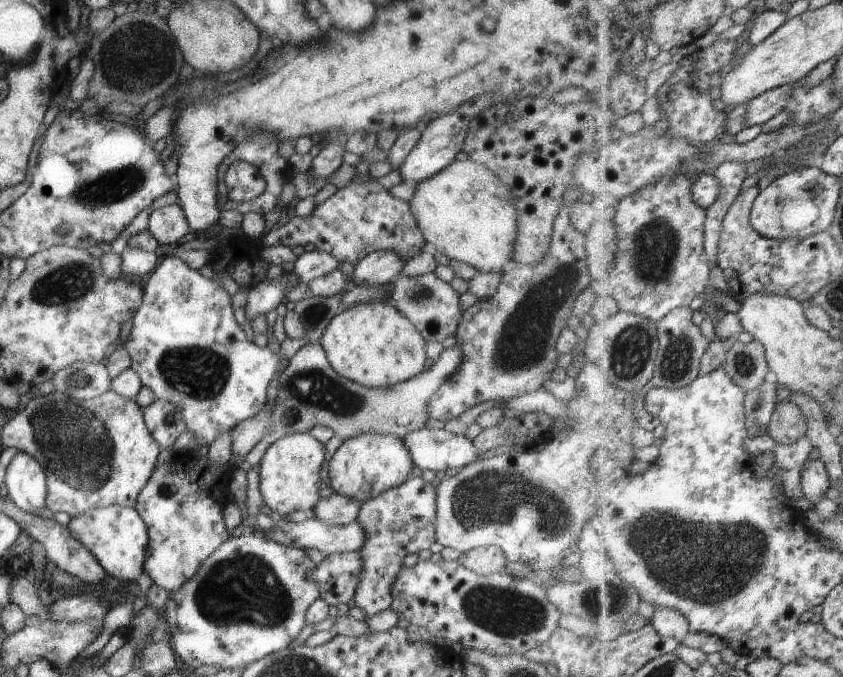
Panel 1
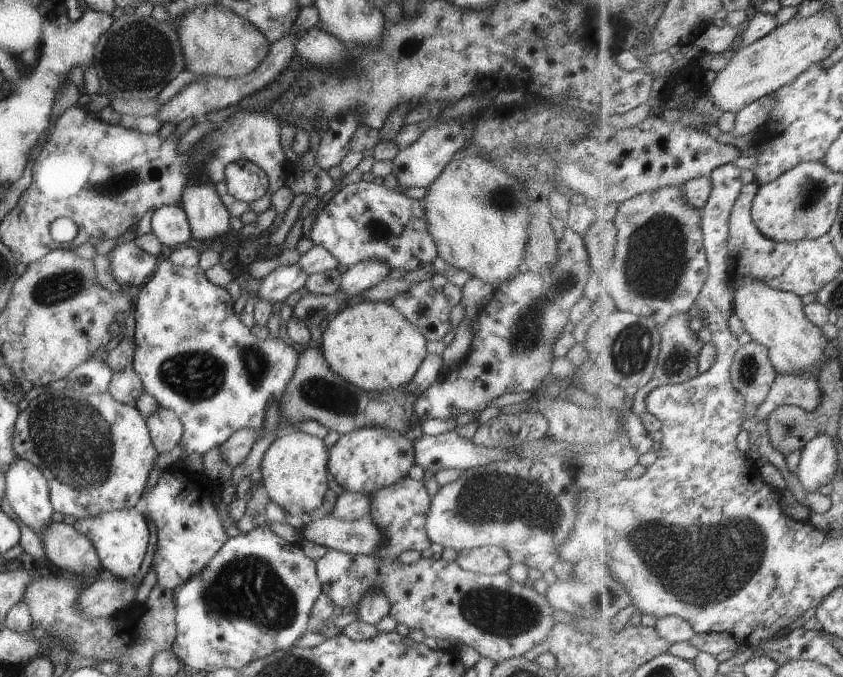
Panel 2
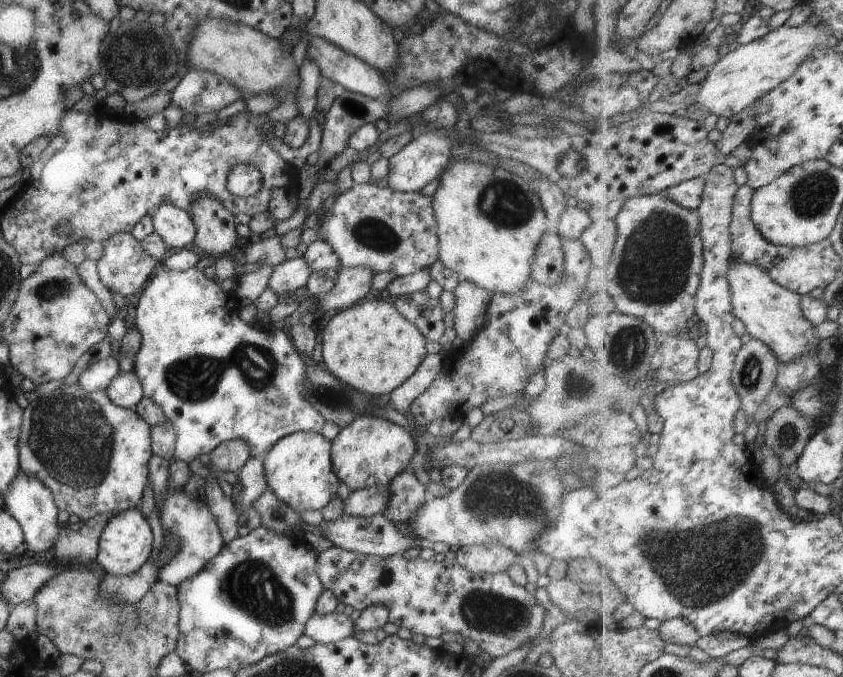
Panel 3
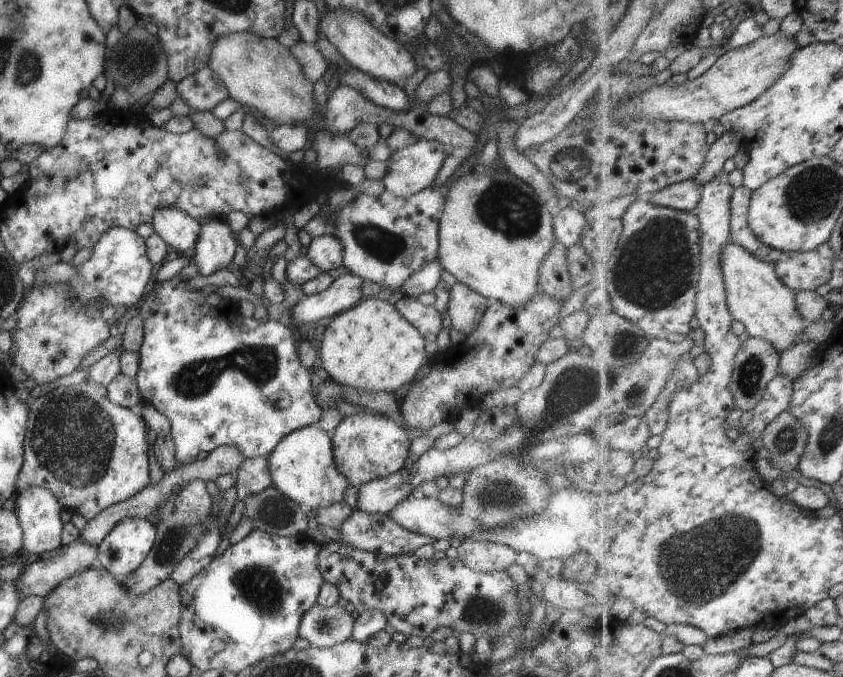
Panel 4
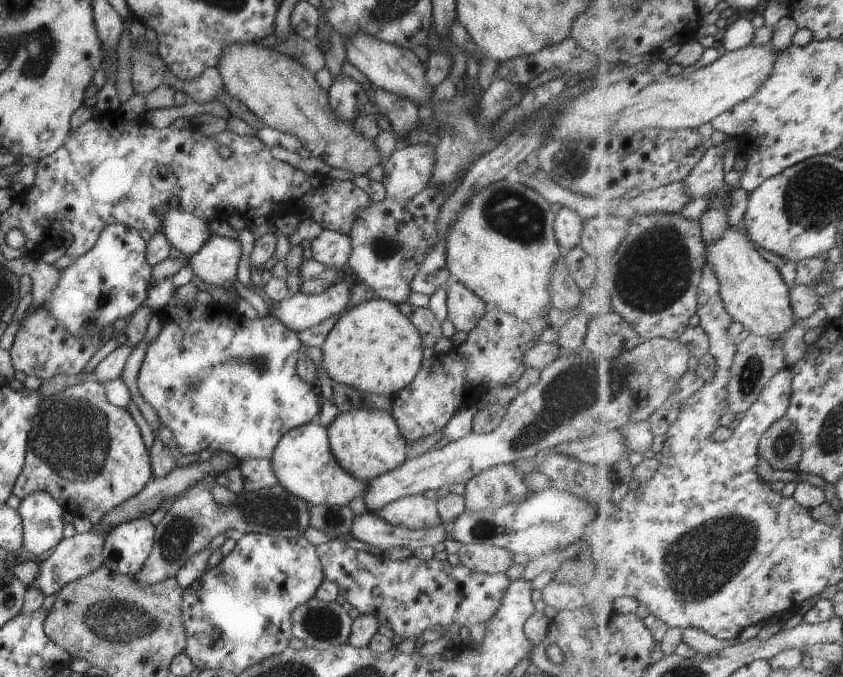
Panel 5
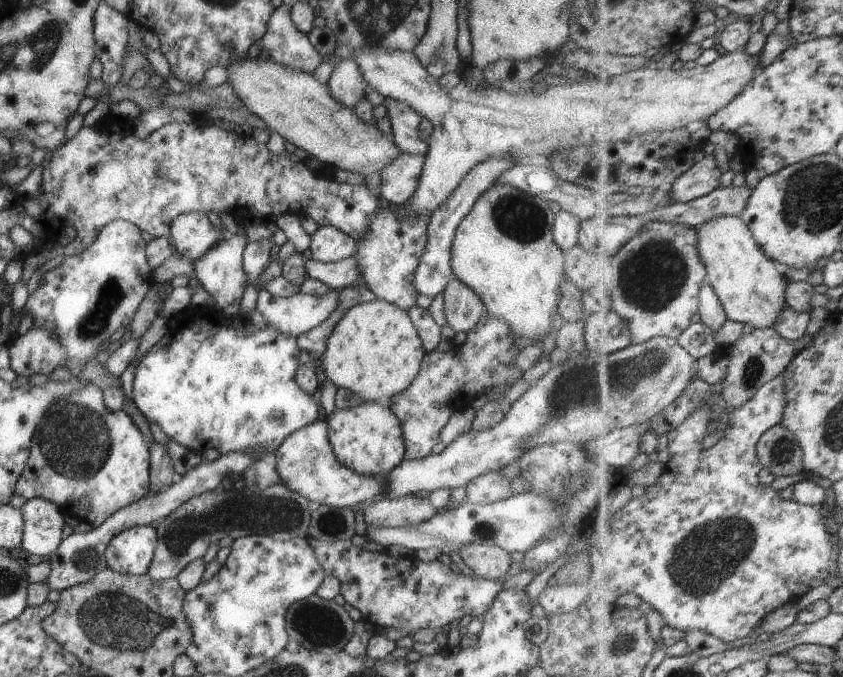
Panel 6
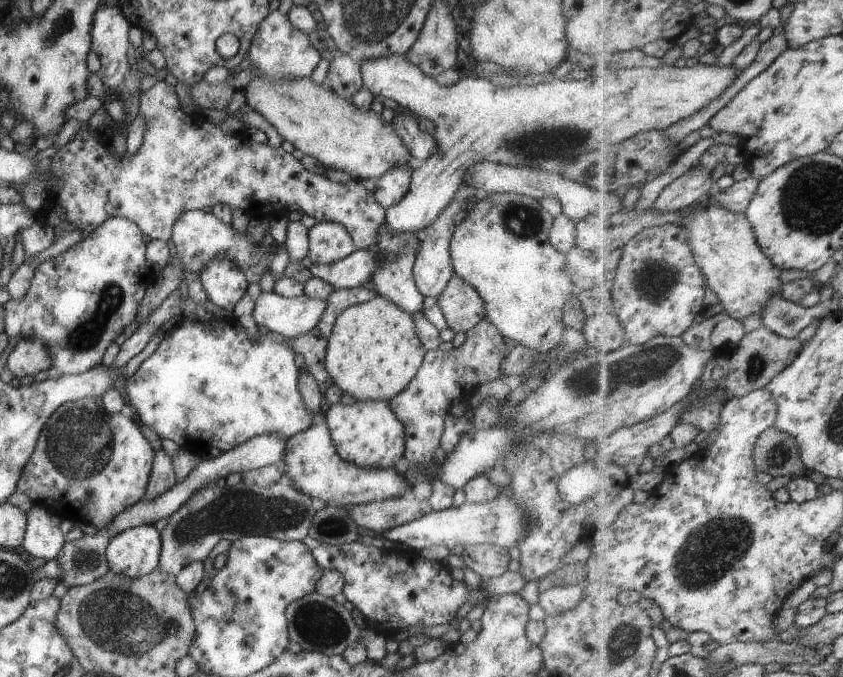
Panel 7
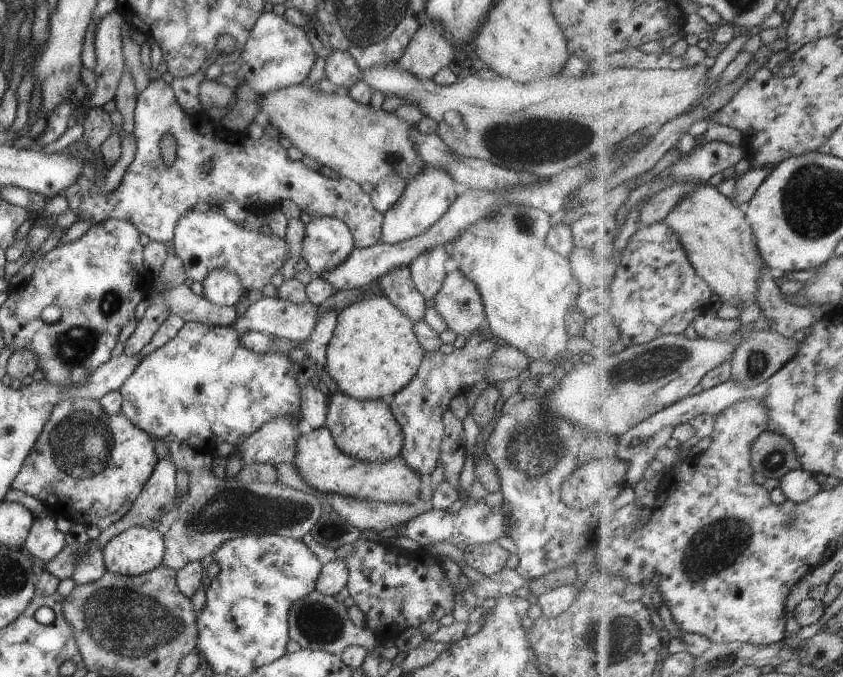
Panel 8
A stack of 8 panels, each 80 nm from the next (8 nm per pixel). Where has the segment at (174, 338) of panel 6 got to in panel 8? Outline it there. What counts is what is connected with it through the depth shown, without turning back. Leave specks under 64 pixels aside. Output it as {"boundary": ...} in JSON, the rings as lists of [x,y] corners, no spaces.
{"boundary":[[[185,321],[173,338],[167,340],[164,345],[150,352],[139,361],[137,366],[133,369],[133,372],[130,372],[125,382],[118,388],[122,396],[120,412],[131,421],[133,426],[146,432],[152,440],[160,440],[164,442],[165,445],[171,441],[177,441],[178,443],[187,445],[189,448],[195,449],[198,453],[213,452],[215,444],[223,441],[235,447],[240,442],[243,442],[252,432],[255,432],[263,423],[270,421],[274,417],[290,415],[291,417],[295,417],[297,422],[299,422],[297,426],[302,426],[302,428],[305,429],[300,420],[300,388],[299,385],[297,385],[297,379],[292,369],[292,362],[287,356],[287,353],[272,350],[262,353],[254,352],[253,350],[245,349],[238,341],[239,337],[240,335],[237,331],[234,331],[231,325],[213,326],[193,321]]]}

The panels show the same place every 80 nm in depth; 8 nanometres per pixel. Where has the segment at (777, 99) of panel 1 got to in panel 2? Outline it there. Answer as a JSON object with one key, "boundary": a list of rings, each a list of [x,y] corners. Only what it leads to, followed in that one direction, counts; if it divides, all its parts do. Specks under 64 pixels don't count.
{"boundary":[[[773,95],[764,96],[752,102],[736,114],[735,125],[730,132],[731,135],[749,134],[749,132],[761,128],[769,118],[772,118],[775,107],[776,98]]]}

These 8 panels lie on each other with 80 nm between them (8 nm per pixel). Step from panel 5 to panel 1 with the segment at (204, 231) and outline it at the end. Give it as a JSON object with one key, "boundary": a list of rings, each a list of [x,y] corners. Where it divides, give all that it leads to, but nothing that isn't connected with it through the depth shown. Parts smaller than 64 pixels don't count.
{"boundary":[[[175,203],[153,209],[147,229],[159,244],[180,243],[181,238],[190,231],[182,208]]]}

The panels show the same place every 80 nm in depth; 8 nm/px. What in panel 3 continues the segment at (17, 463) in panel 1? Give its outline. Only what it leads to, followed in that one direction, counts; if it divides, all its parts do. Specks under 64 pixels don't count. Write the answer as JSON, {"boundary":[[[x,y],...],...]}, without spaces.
{"boundary":[[[19,470],[11,479],[2,500],[5,510],[8,511],[22,528],[22,537],[27,545],[27,550],[31,550],[31,553],[36,553],[52,548],[61,524],[57,523],[56,514],[58,510],[52,499],[52,494],[39,479]]]}

